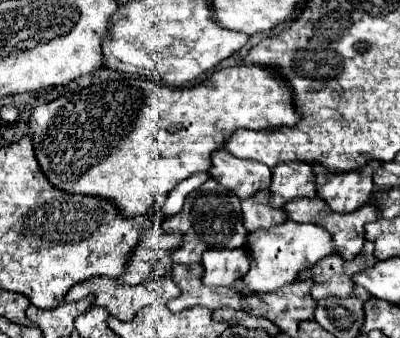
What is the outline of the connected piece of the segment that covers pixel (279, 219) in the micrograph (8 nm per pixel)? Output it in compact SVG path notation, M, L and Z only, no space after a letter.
M258 191L252 197L242 201L242 221L248 231L256 229L270 229L272 225L284 223L286 211L284 209L274 209L270 205L270 191Z

